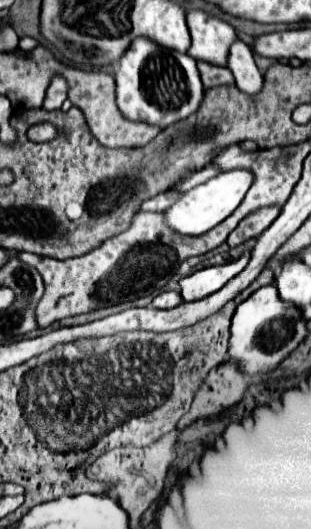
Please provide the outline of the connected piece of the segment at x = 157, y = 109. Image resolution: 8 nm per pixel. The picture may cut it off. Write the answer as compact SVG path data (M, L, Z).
M136 38L120 58L116 72L116 106L132 122L148 122L156 128L170 126L194 114L204 98L196 60L188 54L164 50L148 38Z

